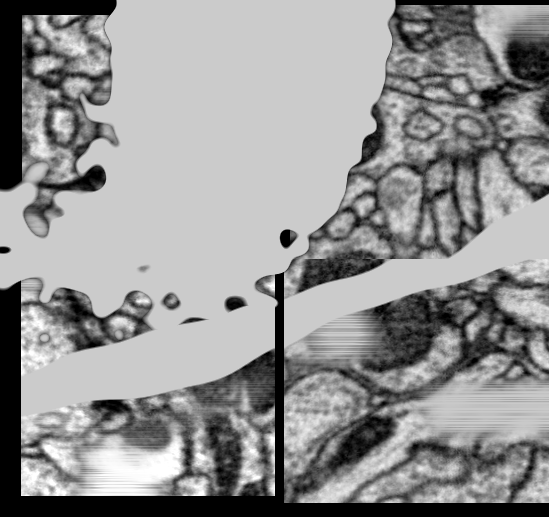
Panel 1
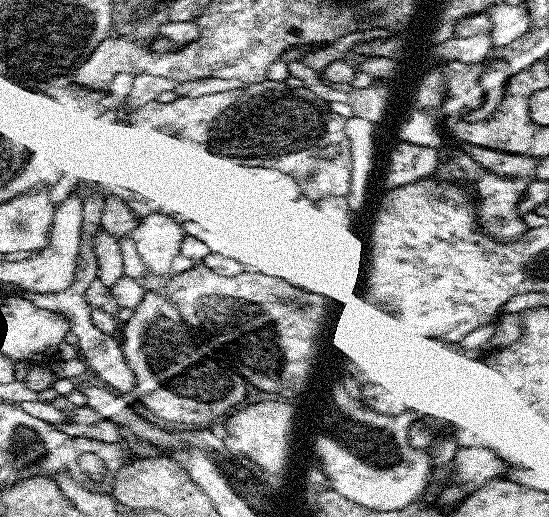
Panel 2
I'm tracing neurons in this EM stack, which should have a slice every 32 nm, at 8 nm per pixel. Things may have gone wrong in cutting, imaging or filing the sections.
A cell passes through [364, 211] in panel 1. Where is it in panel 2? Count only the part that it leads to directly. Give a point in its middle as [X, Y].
[193, 249]

